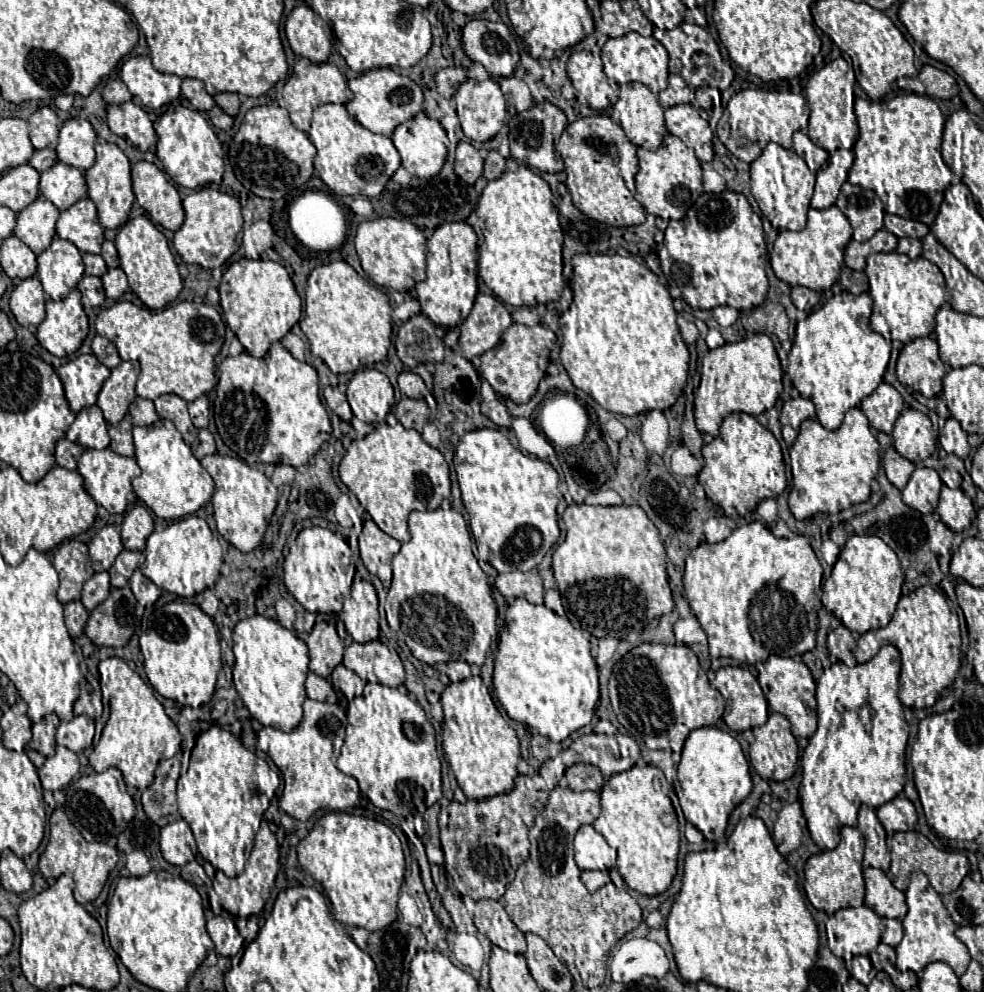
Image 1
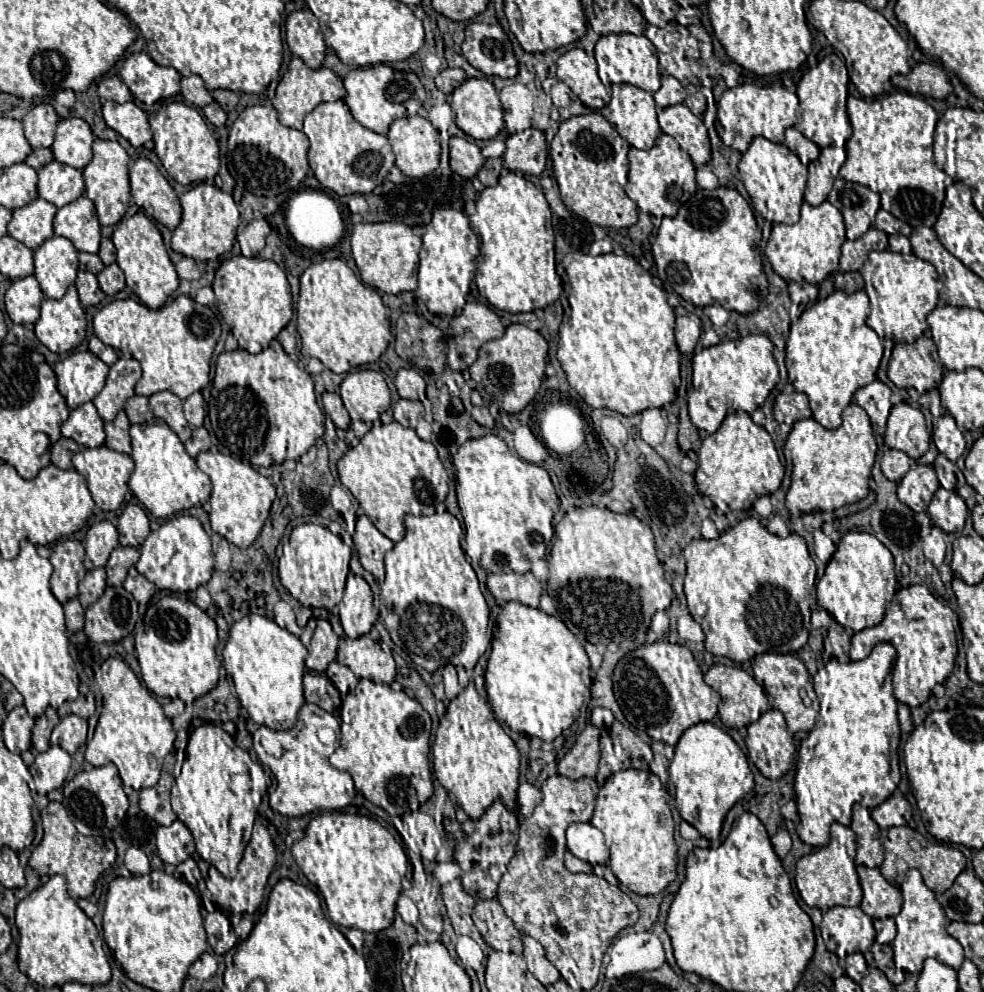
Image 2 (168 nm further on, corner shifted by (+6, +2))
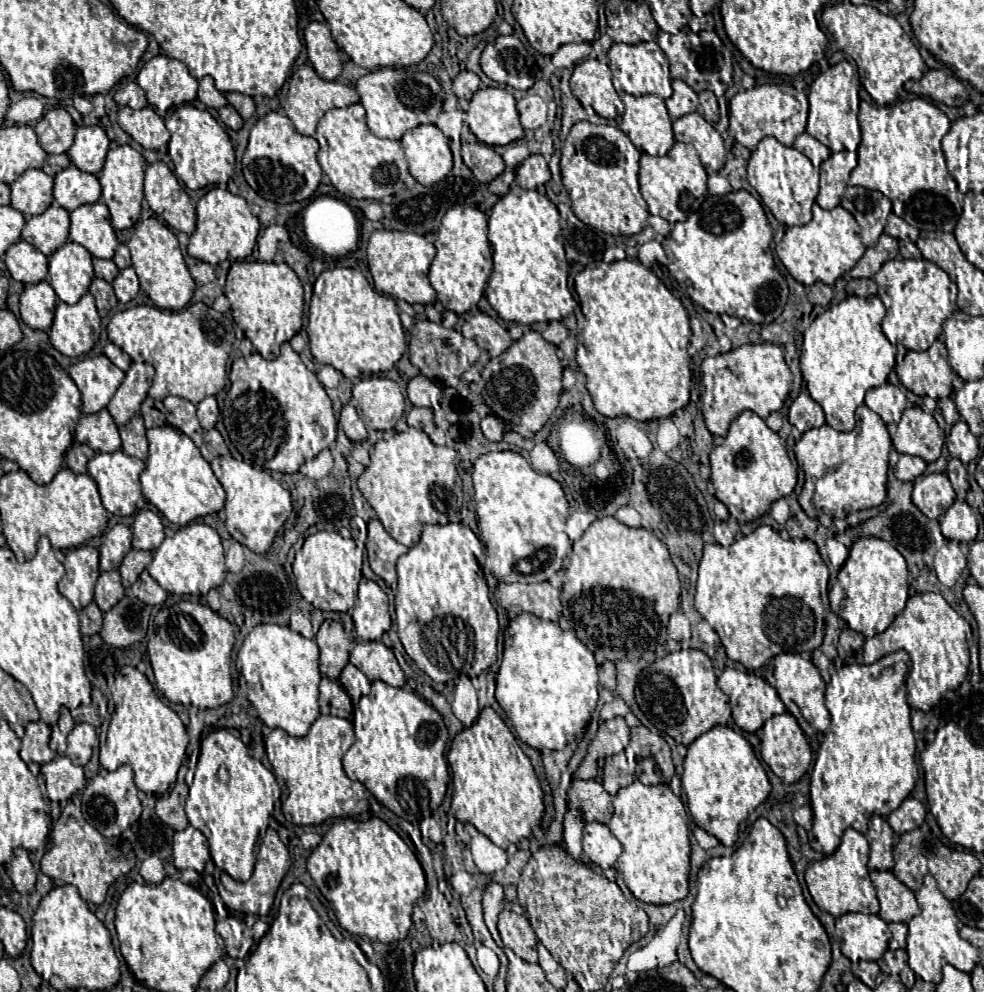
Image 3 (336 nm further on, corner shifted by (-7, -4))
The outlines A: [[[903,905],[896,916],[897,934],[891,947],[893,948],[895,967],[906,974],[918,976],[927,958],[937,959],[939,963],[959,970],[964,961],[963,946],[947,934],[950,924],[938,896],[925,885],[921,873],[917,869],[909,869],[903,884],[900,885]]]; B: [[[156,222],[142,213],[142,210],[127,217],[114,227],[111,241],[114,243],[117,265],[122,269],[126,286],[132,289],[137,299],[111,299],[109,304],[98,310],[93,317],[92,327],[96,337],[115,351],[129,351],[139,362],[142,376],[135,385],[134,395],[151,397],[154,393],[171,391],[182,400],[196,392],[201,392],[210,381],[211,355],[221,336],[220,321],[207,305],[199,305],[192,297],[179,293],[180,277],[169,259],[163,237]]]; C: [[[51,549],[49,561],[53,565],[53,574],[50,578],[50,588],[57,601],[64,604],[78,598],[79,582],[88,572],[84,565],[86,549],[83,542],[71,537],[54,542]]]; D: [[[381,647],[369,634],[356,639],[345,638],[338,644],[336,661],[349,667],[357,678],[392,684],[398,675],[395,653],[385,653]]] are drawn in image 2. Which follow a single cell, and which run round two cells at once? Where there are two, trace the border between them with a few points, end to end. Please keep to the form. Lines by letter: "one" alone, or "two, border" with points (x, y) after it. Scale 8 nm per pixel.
A: one
B: two, border (178, 293), (160, 307), (149, 307), (137, 299)
C: one
D: one

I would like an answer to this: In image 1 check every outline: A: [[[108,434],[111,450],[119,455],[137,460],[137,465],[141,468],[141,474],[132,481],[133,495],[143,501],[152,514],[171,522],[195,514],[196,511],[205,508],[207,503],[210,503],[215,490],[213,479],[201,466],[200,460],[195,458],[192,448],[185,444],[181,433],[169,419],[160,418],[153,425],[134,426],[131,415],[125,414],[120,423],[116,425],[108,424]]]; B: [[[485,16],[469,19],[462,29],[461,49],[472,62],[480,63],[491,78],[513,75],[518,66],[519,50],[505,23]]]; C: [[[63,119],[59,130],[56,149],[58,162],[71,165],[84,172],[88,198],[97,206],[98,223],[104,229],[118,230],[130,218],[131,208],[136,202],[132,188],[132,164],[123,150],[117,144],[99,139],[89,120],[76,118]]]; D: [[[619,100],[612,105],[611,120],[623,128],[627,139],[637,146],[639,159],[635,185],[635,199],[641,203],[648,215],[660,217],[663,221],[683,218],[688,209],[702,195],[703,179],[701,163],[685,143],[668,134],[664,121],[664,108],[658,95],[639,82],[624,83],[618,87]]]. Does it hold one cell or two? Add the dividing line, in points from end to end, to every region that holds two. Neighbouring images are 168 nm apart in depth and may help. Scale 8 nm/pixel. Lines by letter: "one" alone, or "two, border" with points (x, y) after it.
A: two, border (134, 426), (131, 429), (134, 457)
B: one
C: two, border (99, 139), (94, 147), (94, 162), (84, 172)
D: two, border (667, 133), (660, 144), (653, 150), (638, 148)

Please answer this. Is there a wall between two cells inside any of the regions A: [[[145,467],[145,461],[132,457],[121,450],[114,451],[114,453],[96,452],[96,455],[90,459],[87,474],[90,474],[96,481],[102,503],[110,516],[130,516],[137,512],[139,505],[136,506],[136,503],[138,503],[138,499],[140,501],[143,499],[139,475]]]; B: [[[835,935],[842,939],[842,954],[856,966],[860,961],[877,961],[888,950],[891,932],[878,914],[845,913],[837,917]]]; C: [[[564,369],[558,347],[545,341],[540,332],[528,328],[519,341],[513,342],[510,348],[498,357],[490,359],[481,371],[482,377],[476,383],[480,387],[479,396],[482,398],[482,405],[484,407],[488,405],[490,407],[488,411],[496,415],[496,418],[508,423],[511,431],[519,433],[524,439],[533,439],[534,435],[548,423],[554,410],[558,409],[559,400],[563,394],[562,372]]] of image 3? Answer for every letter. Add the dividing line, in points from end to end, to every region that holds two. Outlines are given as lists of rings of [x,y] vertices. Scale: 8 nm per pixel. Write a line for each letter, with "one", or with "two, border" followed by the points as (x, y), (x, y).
A: one
B: one
C: one

